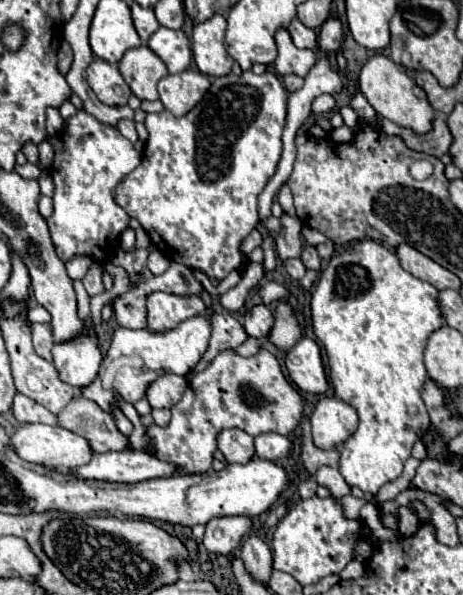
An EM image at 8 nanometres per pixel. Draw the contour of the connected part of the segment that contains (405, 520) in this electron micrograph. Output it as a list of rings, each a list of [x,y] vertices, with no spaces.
[[[407,507],[399,509],[399,532],[403,537],[415,534],[419,526],[419,520],[410,509],[407,509]]]

